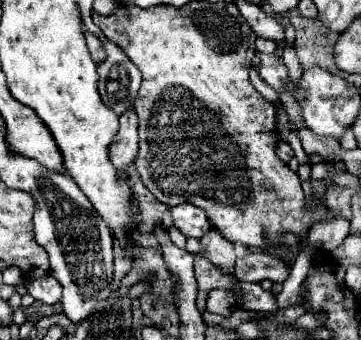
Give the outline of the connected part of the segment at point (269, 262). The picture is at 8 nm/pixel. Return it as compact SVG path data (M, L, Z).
M254 251L248 257L236 259L234 275L238 281L250 281L250 283L260 283L262 279L284 283L290 275L290 263L280 257Z

